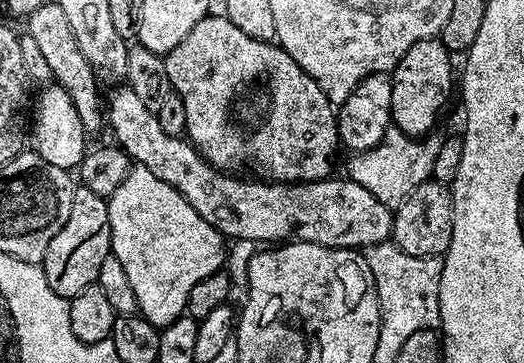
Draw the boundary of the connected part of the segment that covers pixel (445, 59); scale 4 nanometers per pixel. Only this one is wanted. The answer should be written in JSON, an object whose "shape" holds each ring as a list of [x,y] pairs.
{"shape":[[[440,37],[419,40],[415,44],[411,44],[411,48],[407,48],[407,52],[403,52],[403,60],[399,60],[397,67],[391,71],[393,83],[391,88],[392,125],[414,140],[428,135],[436,127],[433,125],[436,124],[437,117],[440,116],[441,109],[444,108],[445,101],[449,98],[449,93],[452,90],[454,93],[455,70],[453,74],[453,62],[449,58],[452,58],[451,52],[442,44]]]}

